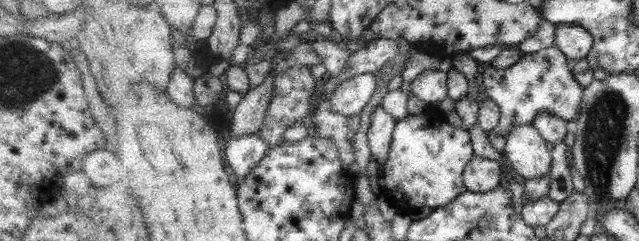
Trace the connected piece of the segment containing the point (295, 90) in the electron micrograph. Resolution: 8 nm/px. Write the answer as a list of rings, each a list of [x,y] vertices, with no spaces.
[[[295,64],[293,66],[293,75],[285,77],[285,79],[281,74],[275,78],[275,90],[269,105],[269,111],[259,131],[261,137],[267,143],[270,143],[271,147],[280,146],[285,142],[283,135],[291,125],[295,125],[295,121],[303,121],[308,118],[308,113],[313,107],[313,95],[316,95],[317,85],[319,85],[317,80],[317,78],[313,77],[313,71],[305,64]]]

